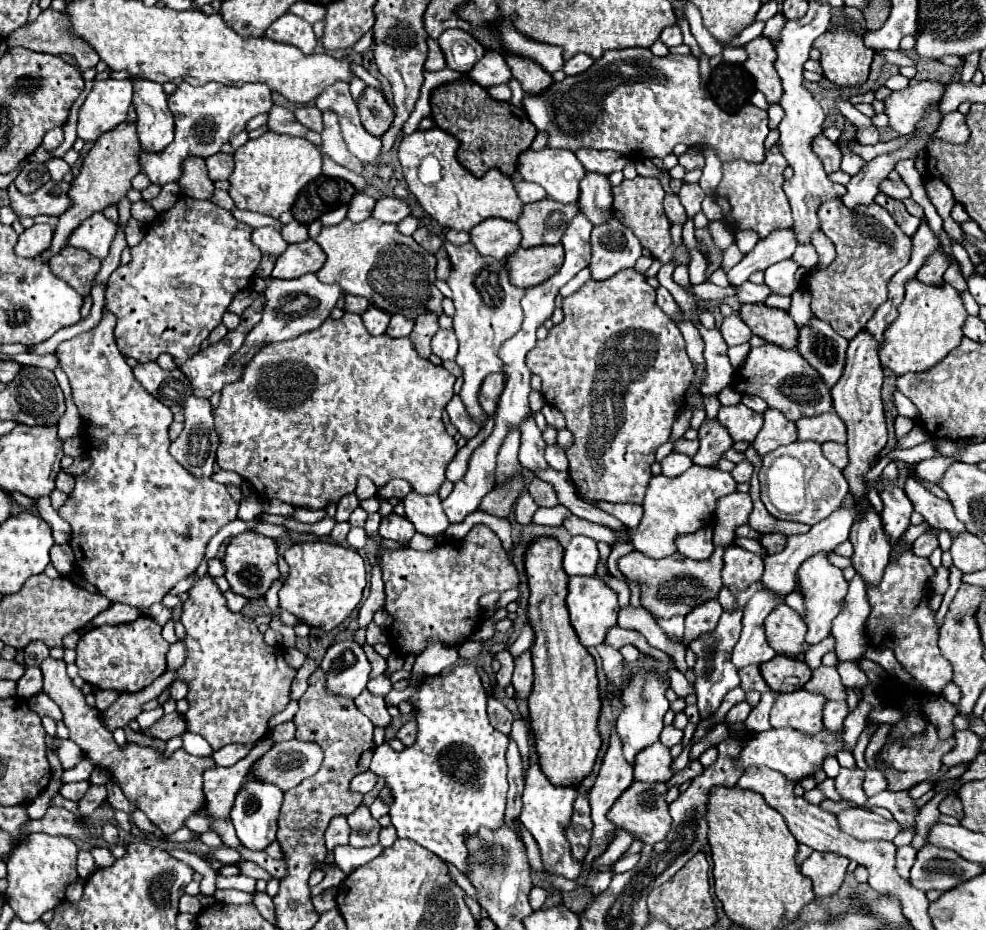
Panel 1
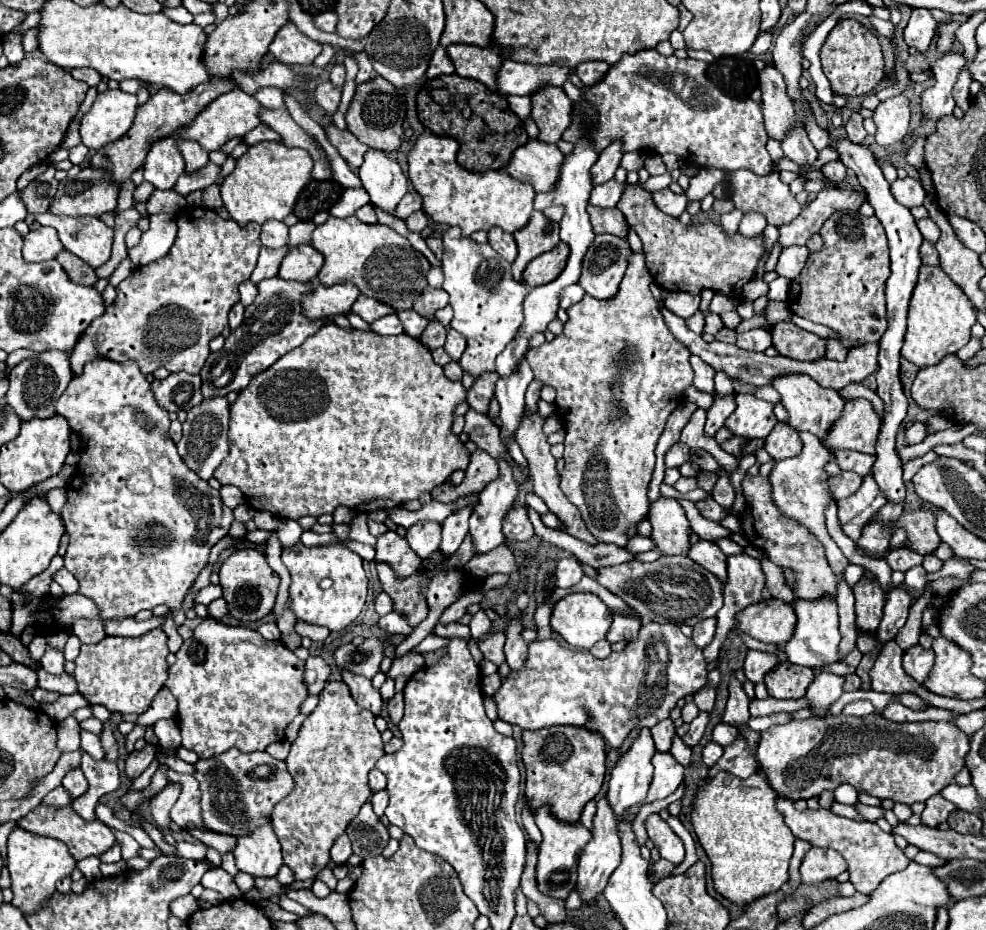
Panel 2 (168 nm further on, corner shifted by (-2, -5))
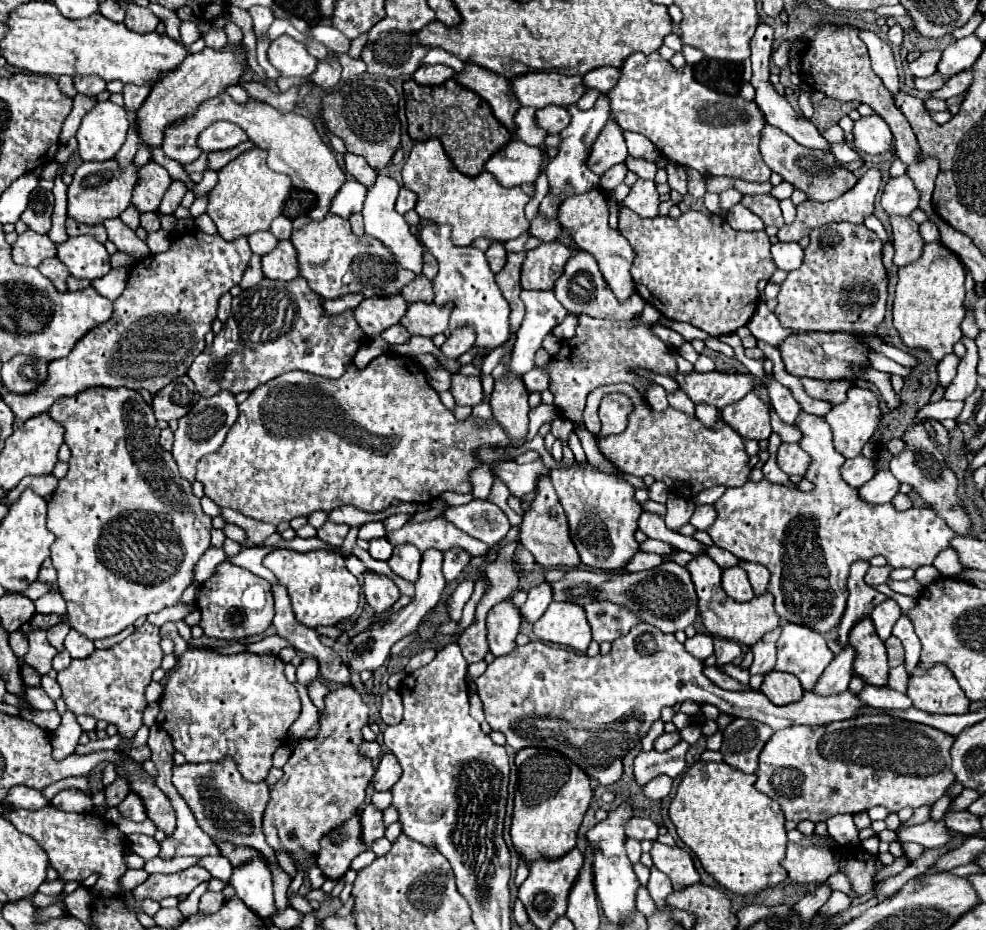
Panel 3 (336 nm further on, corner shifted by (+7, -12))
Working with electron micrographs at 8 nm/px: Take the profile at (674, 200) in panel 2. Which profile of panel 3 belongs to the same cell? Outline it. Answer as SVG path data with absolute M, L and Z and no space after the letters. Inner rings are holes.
M638 180L626 200L622 202L626 208L636 212L640 218L654 218L658 216L658 192L652 180Z

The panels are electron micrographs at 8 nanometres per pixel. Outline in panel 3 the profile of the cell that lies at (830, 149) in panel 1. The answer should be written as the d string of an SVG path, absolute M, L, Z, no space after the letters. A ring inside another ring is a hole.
M766 124L766 128L762 130L760 152L762 152L762 160L766 162L766 166L772 172L780 174L782 180L790 182L796 190L802 190L808 196L808 200L818 200L818 202L836 200L858 182L858 178L850 170L846 170L844 166L840 166L840 162L836 162L834 154L800 146L794 138L786 136L784 132L770 128L770 124ZM800 164L806 164L806 166L800 166Z

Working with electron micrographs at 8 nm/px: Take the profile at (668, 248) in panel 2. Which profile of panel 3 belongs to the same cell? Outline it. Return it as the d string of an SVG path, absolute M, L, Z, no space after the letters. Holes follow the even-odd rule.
M622 206L618 230L636 254L630 270L636 292L664 318L688 322L714 338L734 334L750 322L758 306L756 286L760 280L768 282L776 270L764 230L732 230L716 214L688 210L680 218L640 218Z

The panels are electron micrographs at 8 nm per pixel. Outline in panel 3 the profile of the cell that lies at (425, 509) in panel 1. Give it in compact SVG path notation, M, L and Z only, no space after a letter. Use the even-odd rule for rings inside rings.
M402 544L402 548L394 548L394 554L388 560L388 566L396 576L408 582L416 582L420 560L422 560L422 554L418 552L418 548L410 548L410 544Z

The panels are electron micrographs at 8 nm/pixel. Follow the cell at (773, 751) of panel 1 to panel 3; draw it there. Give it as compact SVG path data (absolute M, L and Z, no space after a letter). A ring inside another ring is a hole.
M866 714L854 720L824 724L824 726L790 726L776 730L768 746L760 754L756 790L776 800L786 820L826 822L836 814L858 814L872 806L884 806L890 812L902 808L932 806L946 788L956 780L950 770L950 746L954 738L936 728L908 722L886 714Z

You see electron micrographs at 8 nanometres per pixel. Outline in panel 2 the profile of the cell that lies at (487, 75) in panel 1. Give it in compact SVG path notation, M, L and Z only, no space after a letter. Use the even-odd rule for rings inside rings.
M505 59L495 75L497 93L501 95L529 95L533 89L543 85L557 85L561 87L567 81L567 75L573 69L557 67L557 65L531 65L519 63L513 59Z

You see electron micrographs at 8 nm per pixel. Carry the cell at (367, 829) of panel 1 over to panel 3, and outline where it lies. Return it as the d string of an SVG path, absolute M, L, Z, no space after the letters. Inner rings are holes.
M366 804L364 810L360 812L360 818L362 818L362 840L370 848L372 842L376 838L382 838L386 830L382 822L382 810L378 810L374 804Z

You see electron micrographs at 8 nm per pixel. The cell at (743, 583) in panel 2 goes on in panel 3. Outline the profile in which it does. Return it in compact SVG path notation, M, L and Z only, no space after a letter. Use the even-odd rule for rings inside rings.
M740 566L726 568L722 572L722 588L736 602L748 602L748 600L754 598L754 592L752 592L750 580L748 580L748 574Z

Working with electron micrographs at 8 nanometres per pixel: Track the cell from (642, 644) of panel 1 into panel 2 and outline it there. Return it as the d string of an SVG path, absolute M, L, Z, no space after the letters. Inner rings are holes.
M615 613L611 629L607 633L607 641L609 643L617 643L617 641L627 641L629 643L629 641L635 641L637 635L639 635L639 629L641 629L641 623L637 619L631 619L627 615Z

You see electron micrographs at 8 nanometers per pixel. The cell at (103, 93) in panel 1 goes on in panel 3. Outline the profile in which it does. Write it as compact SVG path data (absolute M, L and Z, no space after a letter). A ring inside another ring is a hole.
M98 102L82 120L76 134L78 154L82 162L110 160L126 140L128 118L122 106L114 102Z

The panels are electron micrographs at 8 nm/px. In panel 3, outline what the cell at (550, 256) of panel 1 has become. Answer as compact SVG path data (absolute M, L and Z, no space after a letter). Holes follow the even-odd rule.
M562 242L540 244L526 252L522 262L522 288L524 290L552 290L554 282L562 276L564 264L572 256L572 248Z

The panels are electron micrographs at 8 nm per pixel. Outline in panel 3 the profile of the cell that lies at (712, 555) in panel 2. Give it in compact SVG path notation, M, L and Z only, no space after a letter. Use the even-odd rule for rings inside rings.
M700 554L686 568L692 576L692 582L694 582L694 588L698 594L700 618L712 636L720 636L720 638L734 640L738 644L754 646L766 634L766 630L780 624L780 616L774 610L774 596L770 596L770 592L754 596L750 602L740 604L740 602L732 600L730 596L726 596L726 592L722 590L722 586L720 586L720 570L722 568L712 558Z

